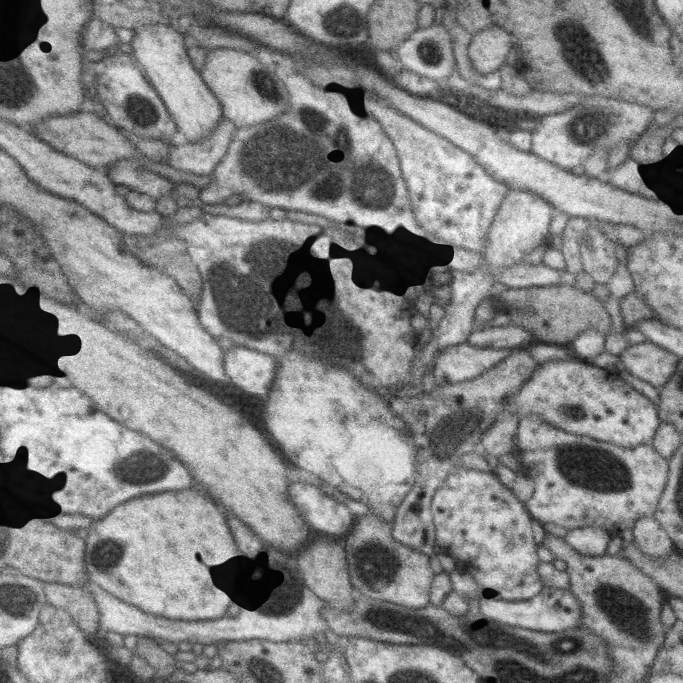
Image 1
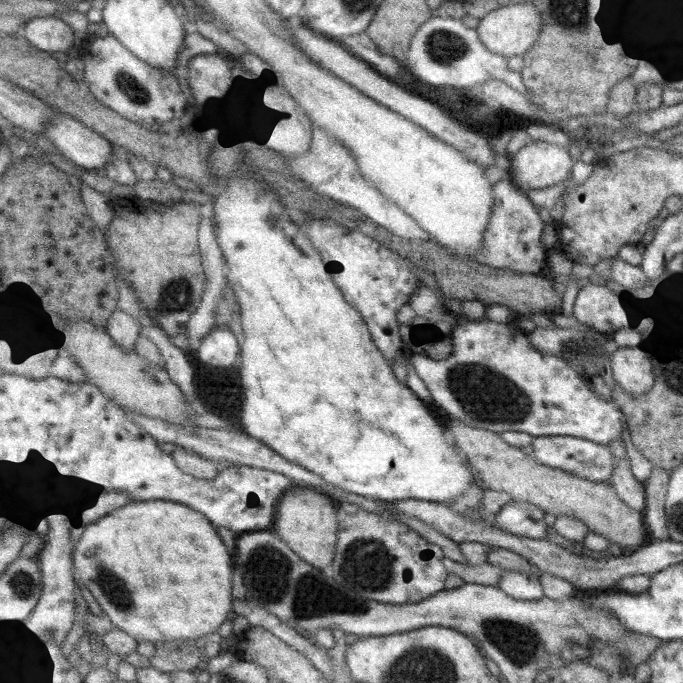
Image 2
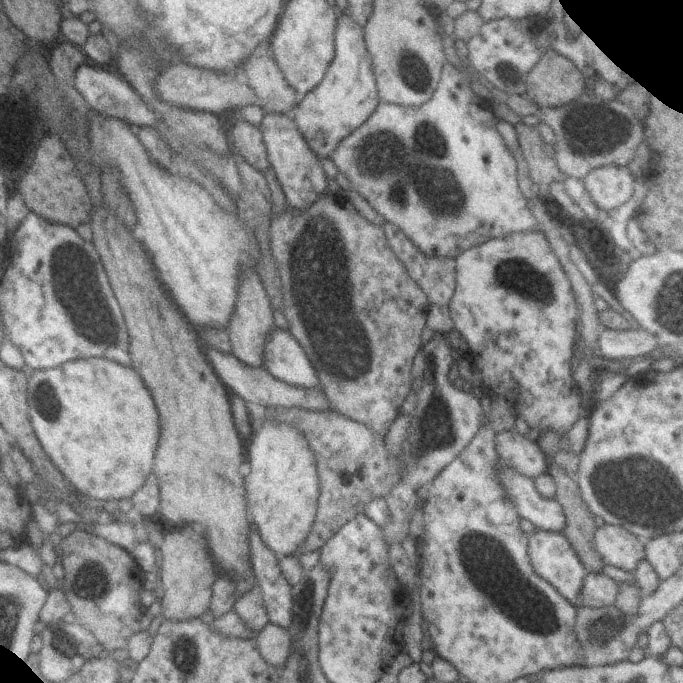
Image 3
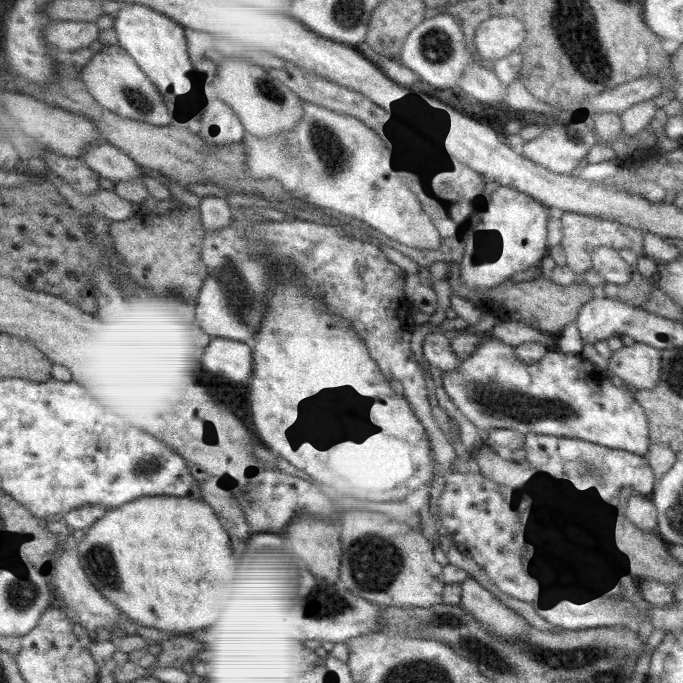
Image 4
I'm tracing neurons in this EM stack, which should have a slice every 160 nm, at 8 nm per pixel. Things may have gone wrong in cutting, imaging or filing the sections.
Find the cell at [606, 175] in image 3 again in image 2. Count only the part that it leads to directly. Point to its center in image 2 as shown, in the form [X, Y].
[510, 30]

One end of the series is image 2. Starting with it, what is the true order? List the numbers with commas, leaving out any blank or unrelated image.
2, 4, 1, 3

